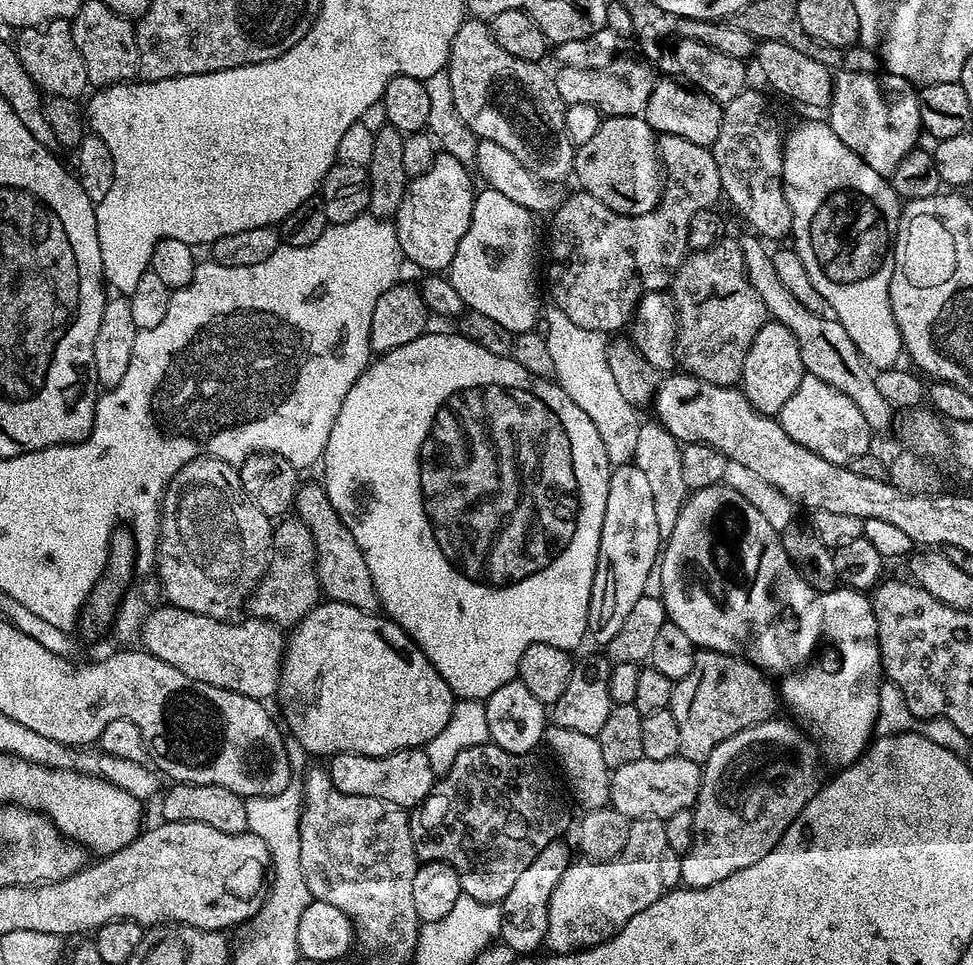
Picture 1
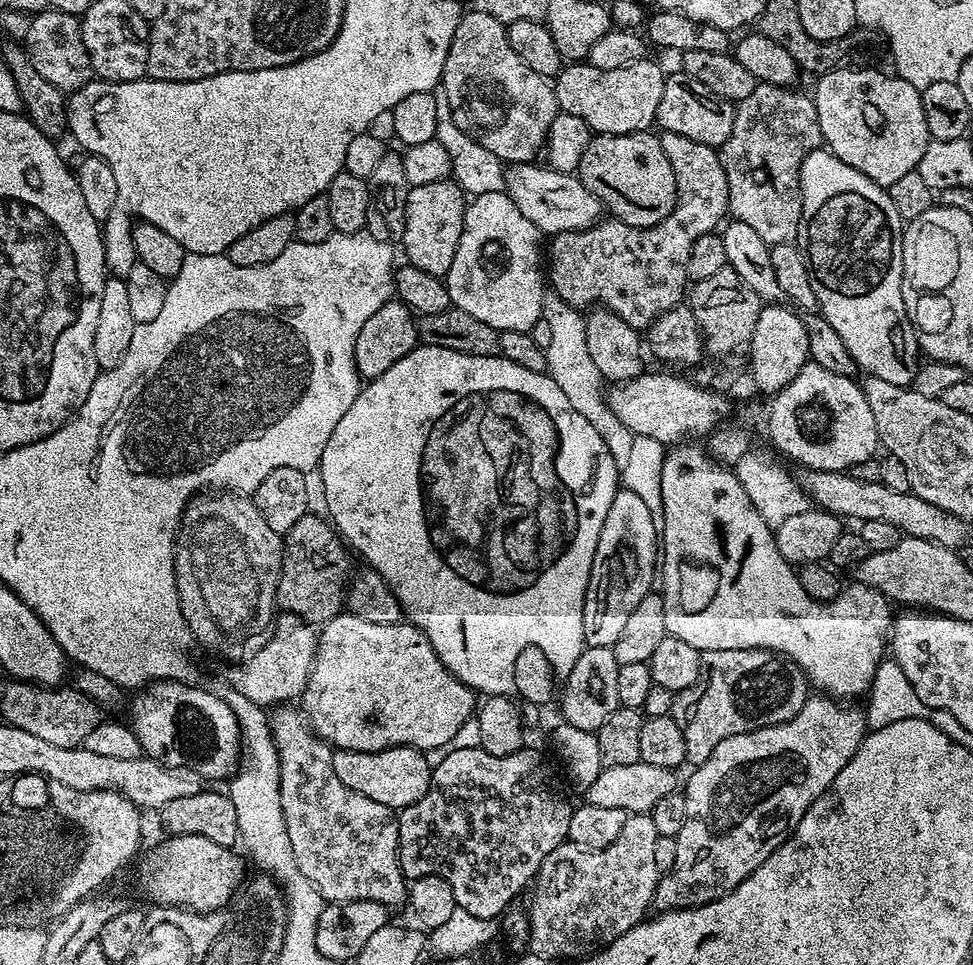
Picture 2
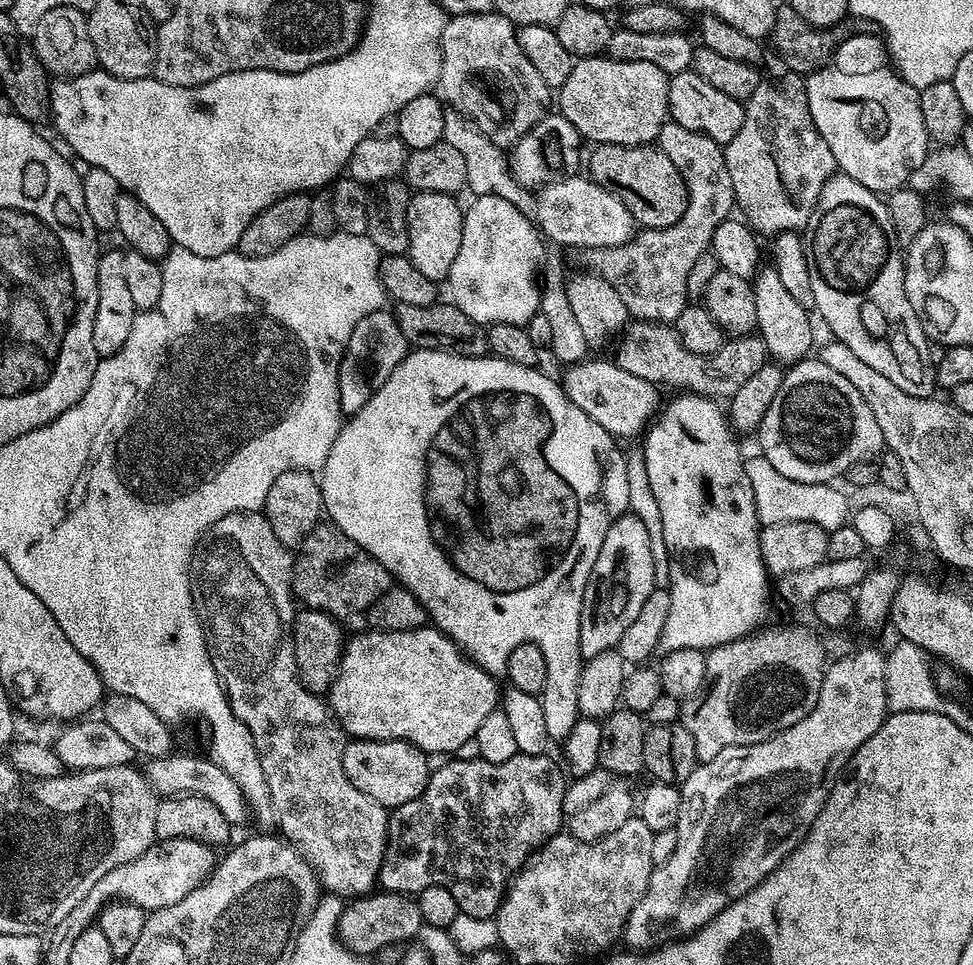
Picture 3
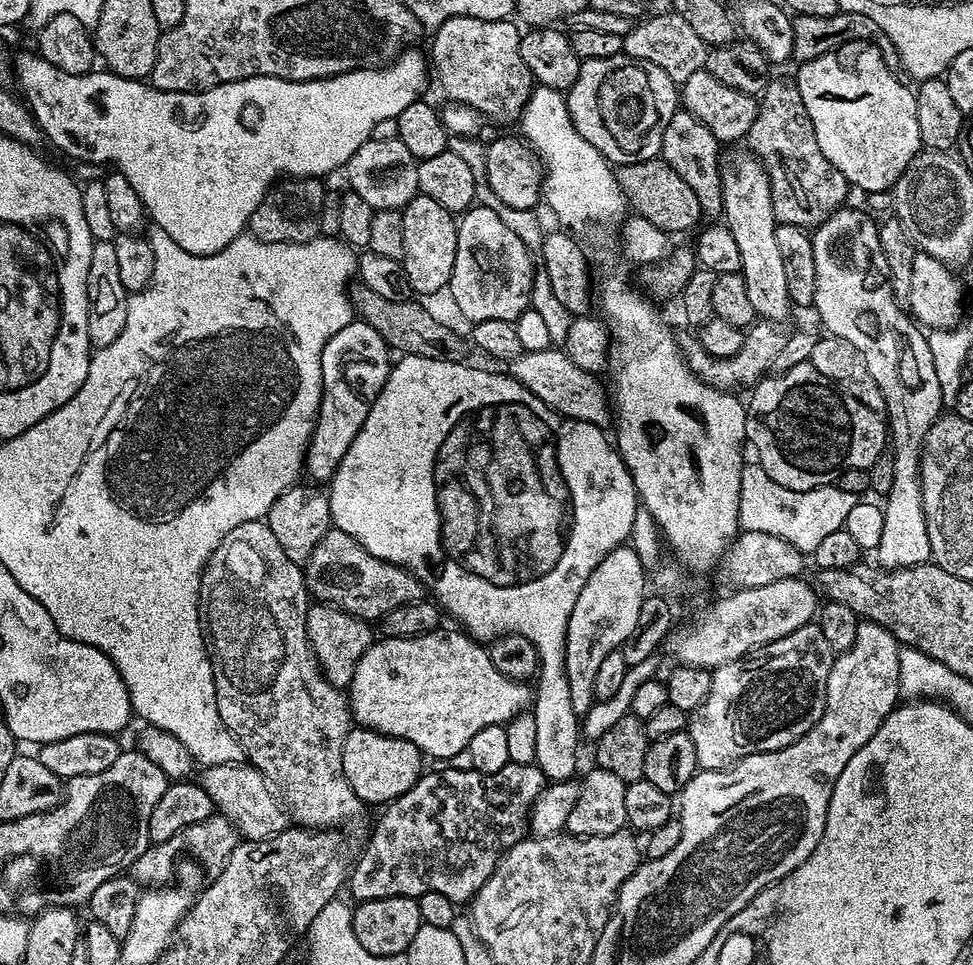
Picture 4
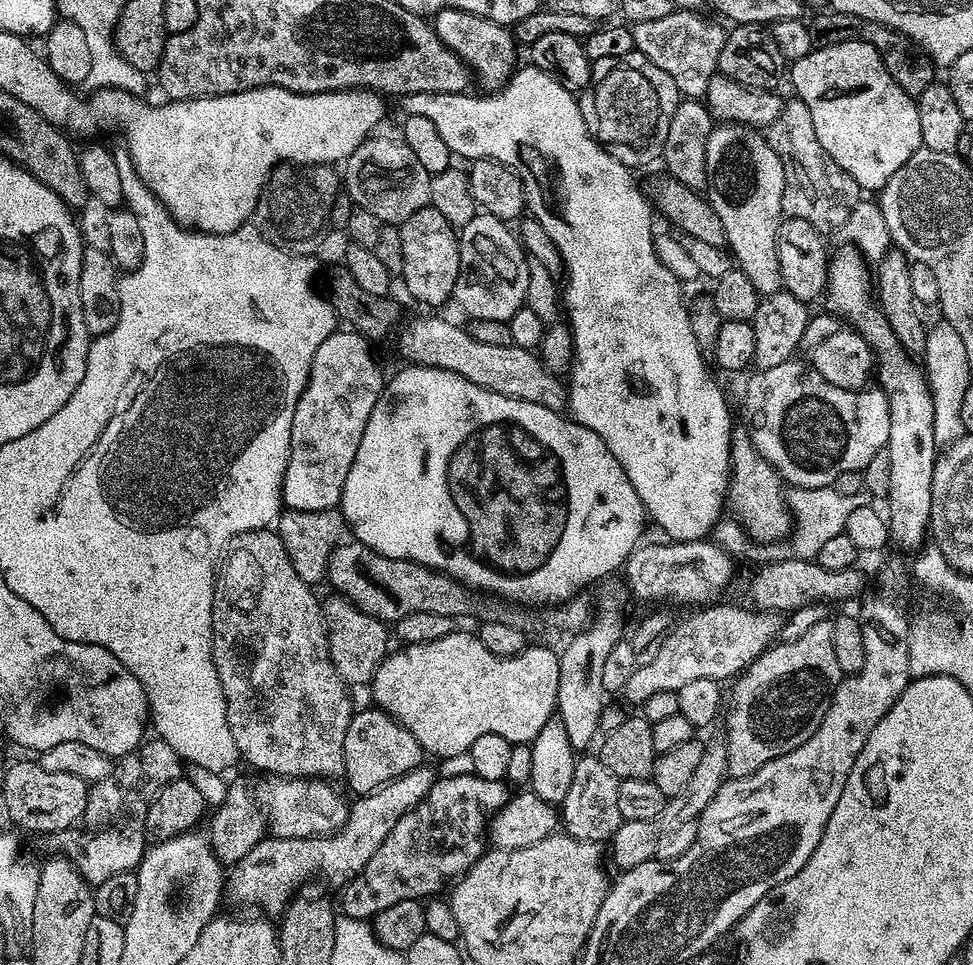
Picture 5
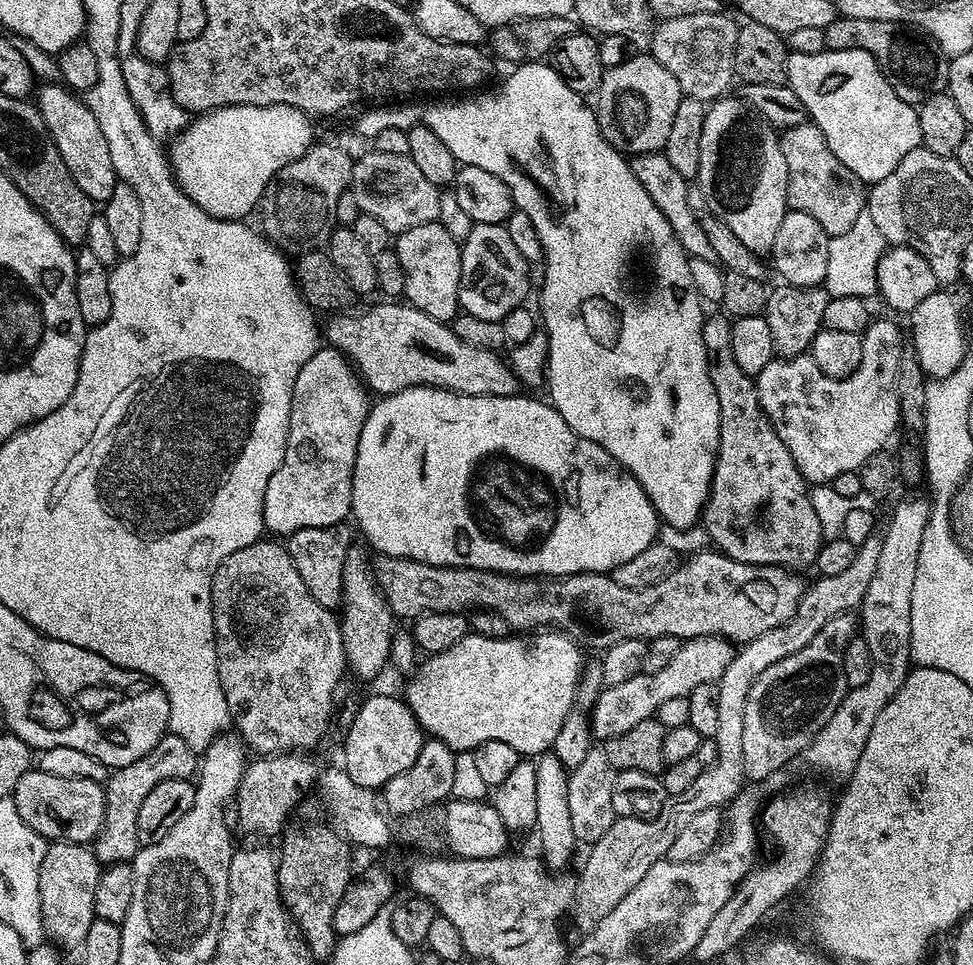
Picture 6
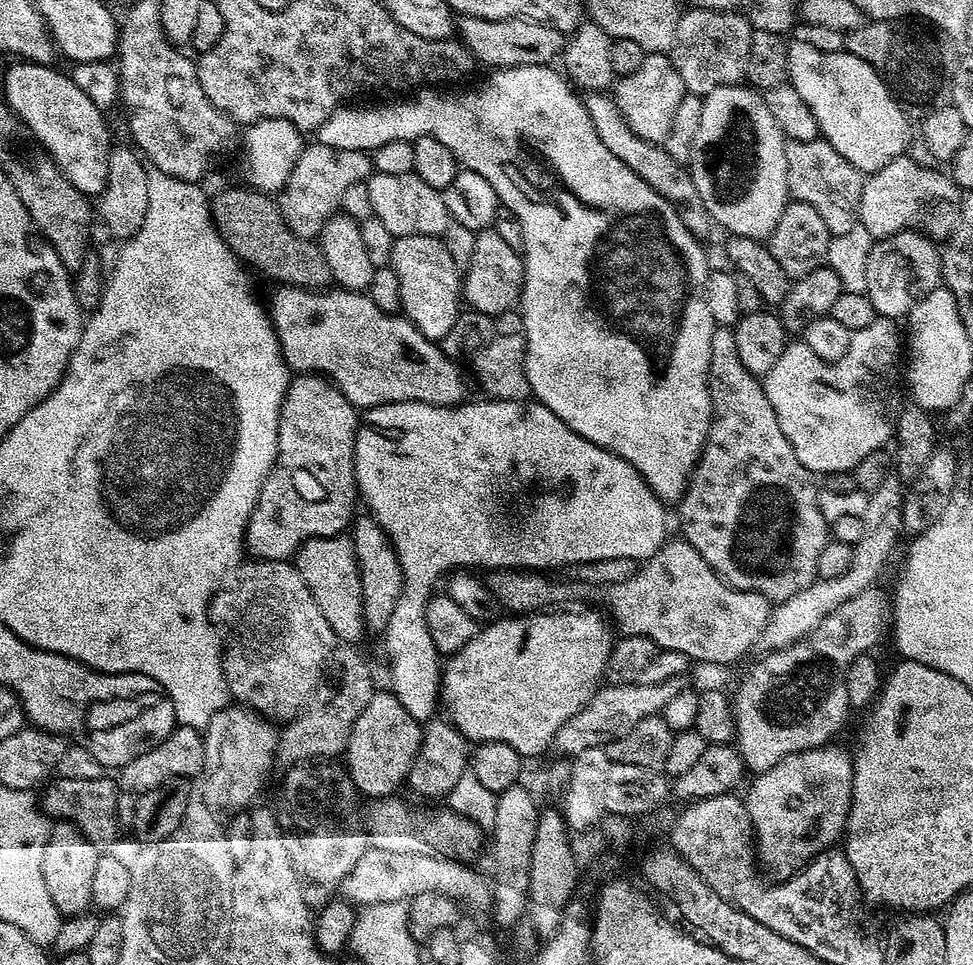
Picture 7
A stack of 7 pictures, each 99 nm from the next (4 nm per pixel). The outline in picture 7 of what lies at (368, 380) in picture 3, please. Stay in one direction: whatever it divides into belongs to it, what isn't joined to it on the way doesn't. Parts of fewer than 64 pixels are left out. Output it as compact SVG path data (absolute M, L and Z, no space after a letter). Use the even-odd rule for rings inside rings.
M296 374L291 377L288 393L280 407L280 454L262 486L262 494L246 533L247 547L252 547L251 555L255 559L288 560L295 557L296 551L310 538L341 535L353 523L357 511L356 500L358 504L356 430L360 421L358 409L340 393L331 380L320 374Z

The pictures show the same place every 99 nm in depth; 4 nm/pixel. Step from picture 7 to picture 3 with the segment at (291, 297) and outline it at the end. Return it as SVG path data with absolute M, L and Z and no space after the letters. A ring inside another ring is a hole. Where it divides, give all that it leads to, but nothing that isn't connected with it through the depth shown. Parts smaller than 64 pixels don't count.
M585 358L577 364L569 364L563 369L564 397L586 418L598 422L600 432L612 436L636 436L649 427L650 421L658 411L656 404L657 385L646 382L642 378L634 378L634 374L626 374L611 359L592 360Z

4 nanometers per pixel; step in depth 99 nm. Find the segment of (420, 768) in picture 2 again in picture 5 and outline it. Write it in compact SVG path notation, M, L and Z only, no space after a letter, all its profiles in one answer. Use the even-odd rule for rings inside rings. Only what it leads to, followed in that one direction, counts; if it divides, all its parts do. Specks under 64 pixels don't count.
M369 706L353 711L352 721L346 730L346 746L344 747L343 779L348 779L350 787L356 794L377 792L391 780L402 774L421 767L426 753L419 742L399 724L393 716L383 712L381 708Z

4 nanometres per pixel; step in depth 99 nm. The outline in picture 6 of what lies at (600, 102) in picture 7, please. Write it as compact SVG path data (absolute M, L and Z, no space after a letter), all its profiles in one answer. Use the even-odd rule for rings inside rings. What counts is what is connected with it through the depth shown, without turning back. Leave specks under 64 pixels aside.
M663 151L642 152L633 155L630 163L632 173L638 178L638 182L642 182L642 190L646 190L650 198L654 198L654 206L662 210L662 218L670 222L670 230L674 230L674 238L678 238L684 253L690 258L702 258L706 262L720 264L718 254L714 254L714 246L706 234L701 217L699 215L696 217L696 212L692 209L692 200L688 197L689 181L684 180L682 174L678 174L678 170L674 170L670 158L666 158Z

